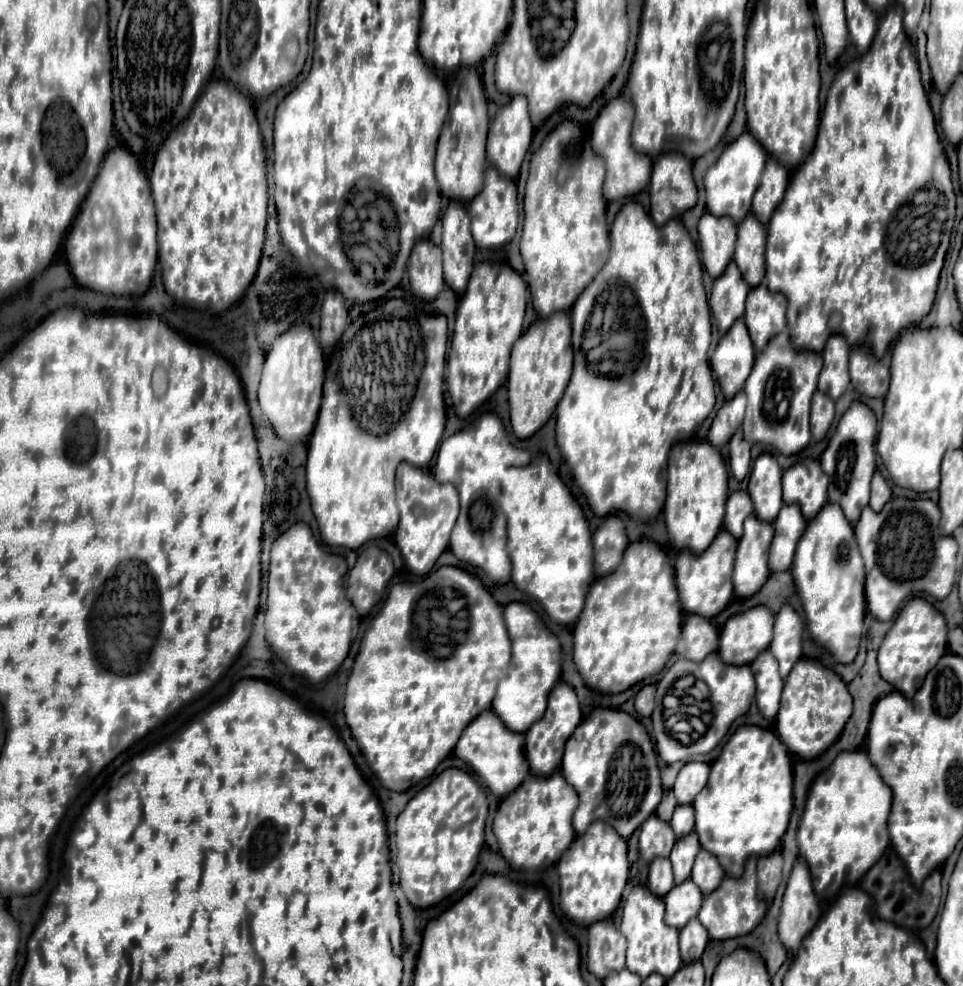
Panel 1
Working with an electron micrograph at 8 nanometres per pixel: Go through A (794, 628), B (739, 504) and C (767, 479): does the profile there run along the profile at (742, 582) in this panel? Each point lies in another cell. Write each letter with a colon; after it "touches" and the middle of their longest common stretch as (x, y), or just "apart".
A: apart
B: touches (742, 526)
C: touches (761, 521)

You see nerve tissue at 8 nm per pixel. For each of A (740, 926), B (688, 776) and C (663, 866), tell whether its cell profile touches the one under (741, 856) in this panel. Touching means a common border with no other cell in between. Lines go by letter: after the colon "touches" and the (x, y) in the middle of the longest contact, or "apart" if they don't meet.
A: touches (743, 871)
B: touches (704, 786)
C: apart

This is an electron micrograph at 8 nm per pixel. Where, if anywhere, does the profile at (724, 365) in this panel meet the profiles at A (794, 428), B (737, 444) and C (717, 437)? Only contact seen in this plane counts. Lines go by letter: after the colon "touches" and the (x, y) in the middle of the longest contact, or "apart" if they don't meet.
A: touches (749, 373)
B: apart
C: touches (735, 397)

